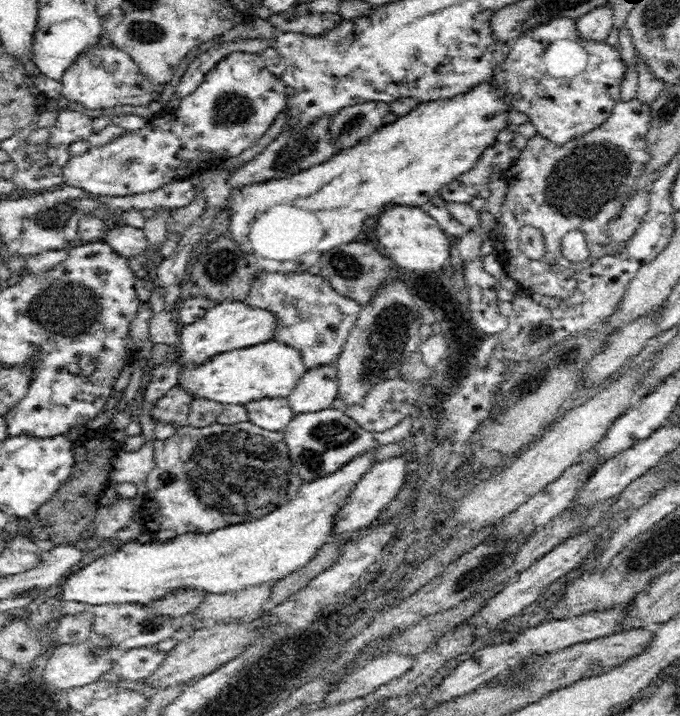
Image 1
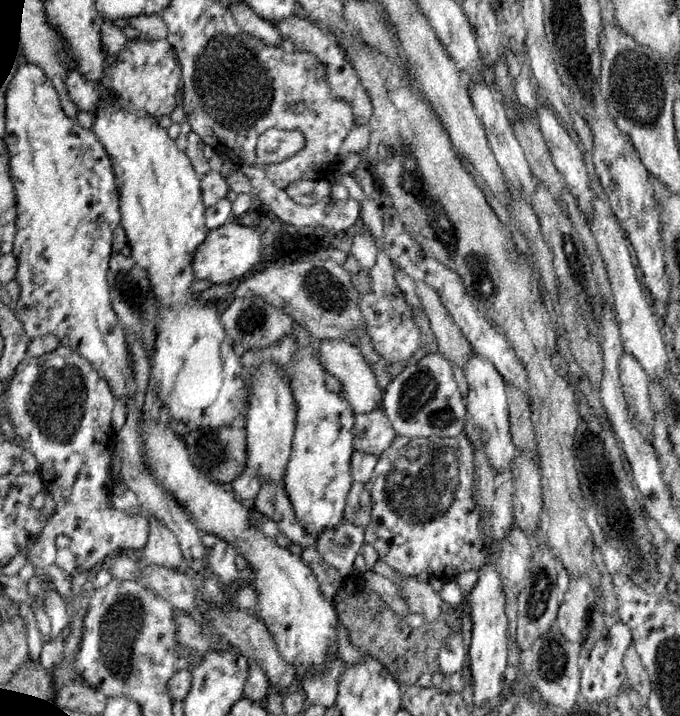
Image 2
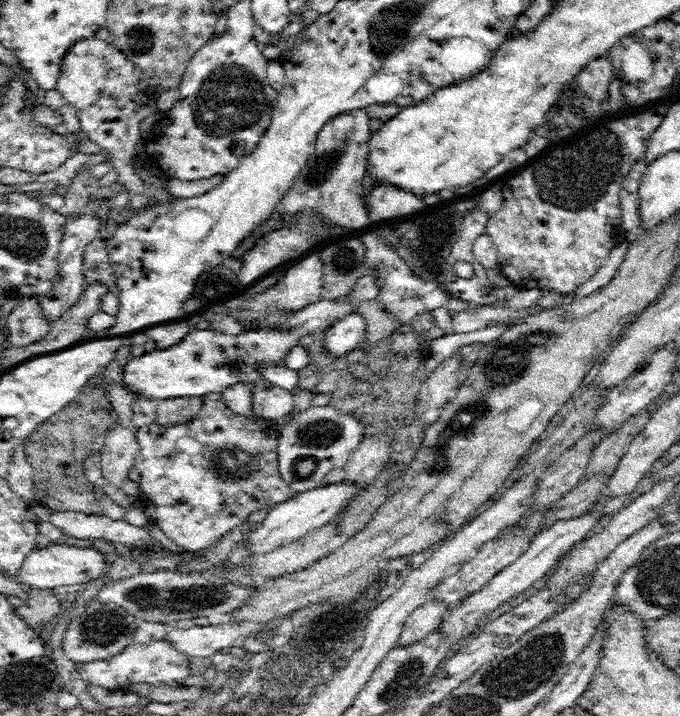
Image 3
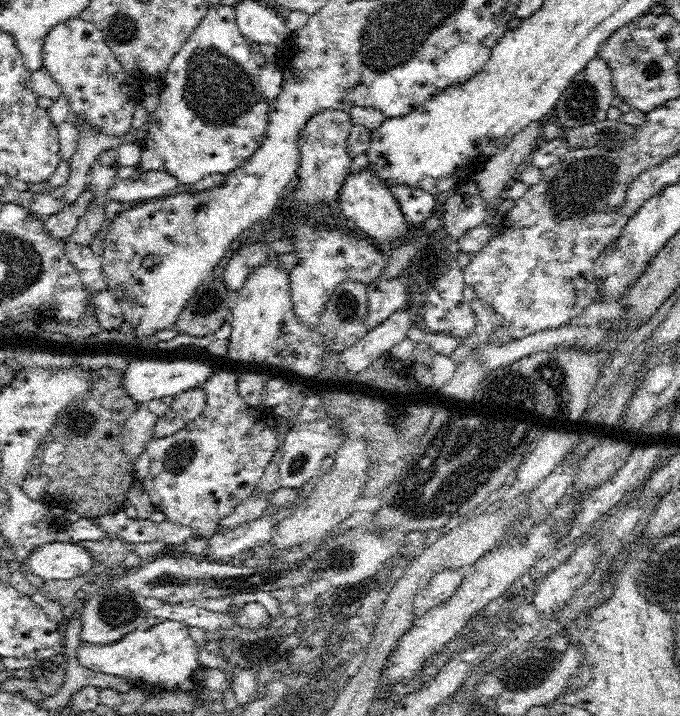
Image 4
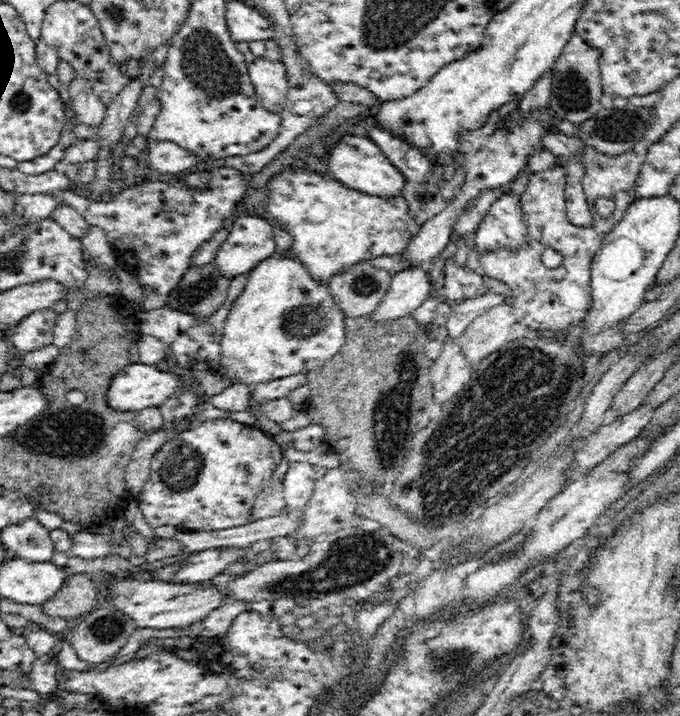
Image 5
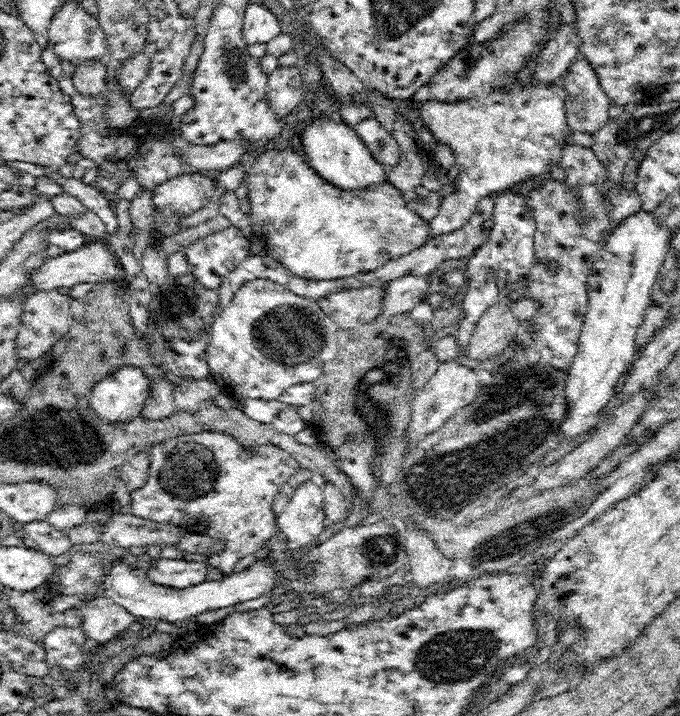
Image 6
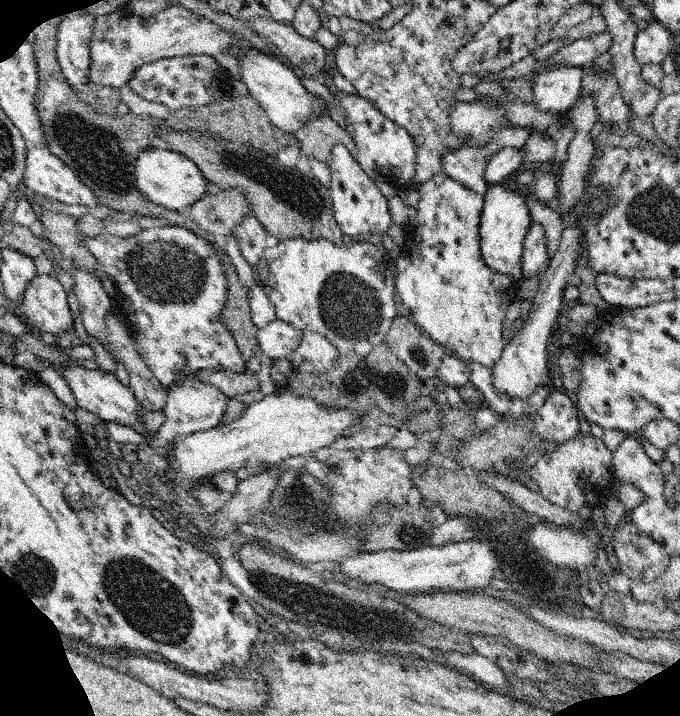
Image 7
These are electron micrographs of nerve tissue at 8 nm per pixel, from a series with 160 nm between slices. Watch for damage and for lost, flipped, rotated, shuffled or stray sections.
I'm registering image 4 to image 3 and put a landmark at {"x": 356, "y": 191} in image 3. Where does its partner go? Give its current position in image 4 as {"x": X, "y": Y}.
{"x": 345, "y": 198}

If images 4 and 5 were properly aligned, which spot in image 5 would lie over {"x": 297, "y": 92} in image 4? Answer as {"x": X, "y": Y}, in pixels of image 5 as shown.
{"x": 291, "y": 80}

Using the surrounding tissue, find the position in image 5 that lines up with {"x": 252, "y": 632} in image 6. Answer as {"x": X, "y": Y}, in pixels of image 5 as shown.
{"x": 259, "y": 627}

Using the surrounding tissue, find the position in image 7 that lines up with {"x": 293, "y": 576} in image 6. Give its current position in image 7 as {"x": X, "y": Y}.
{"x": 122, "y": 425}

